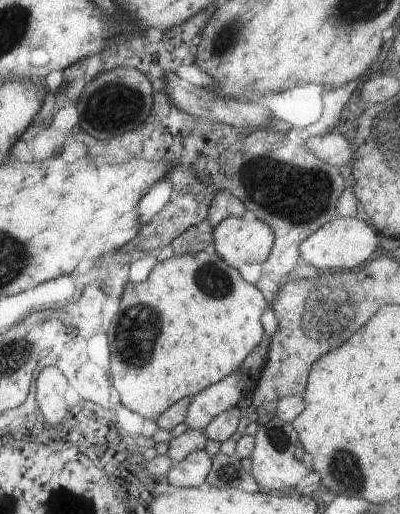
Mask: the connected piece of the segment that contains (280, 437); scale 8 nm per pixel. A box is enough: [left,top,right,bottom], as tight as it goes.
[250,416,310,491]

